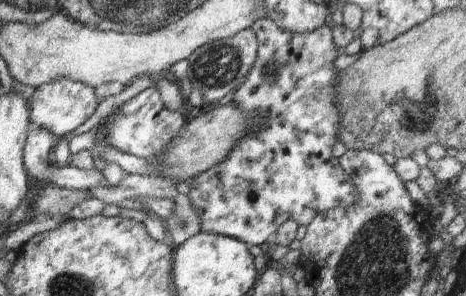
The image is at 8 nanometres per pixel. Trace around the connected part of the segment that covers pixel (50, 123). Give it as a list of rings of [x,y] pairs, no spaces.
[[[68,78],[39,85],[32,96],[27,99],[27,104],[30,108],[31,126],[47,129],[55,139],[60,139],[66,135],[72,136],[74,129],[90,119],[98,107],[93,87]]]

